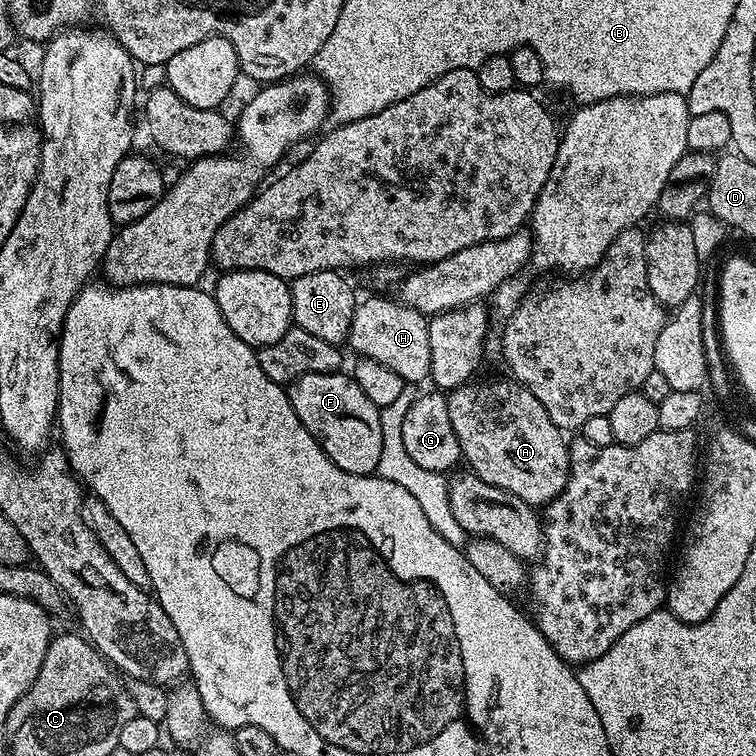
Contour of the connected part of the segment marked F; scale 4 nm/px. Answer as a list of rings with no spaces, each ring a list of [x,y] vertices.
[[[343,371],[326,374],[302,374],[286,388],[294,414],[310,430],[320,448],[342,470],[359,476],[371,476],[382,458],[382,418],[380,409],[366,398],[362,386]]]

